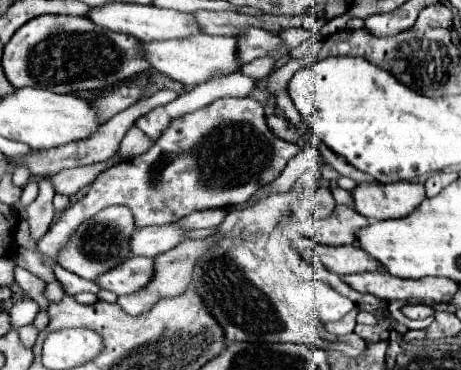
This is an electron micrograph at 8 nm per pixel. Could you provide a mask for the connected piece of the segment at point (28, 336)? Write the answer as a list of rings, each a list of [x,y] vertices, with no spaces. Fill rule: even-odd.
[[[30,323],[30,325],[20,327],[20,329],[18,329],[18,333],[20,333],[22,343],[24,343],[24,345],[28,345],[28,347],[32,347],[32,345],[34,345],[34,341],[36,341],[36,337],[38,337],[38,329],[36,329],[32,323]]]

